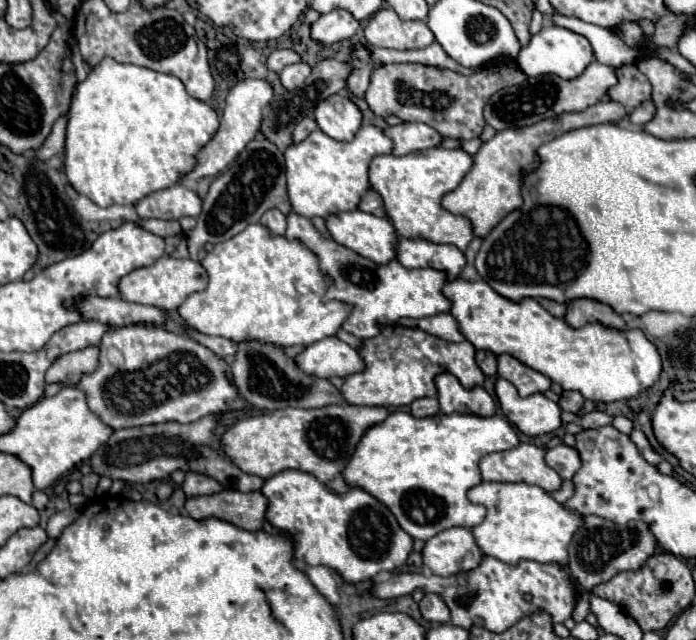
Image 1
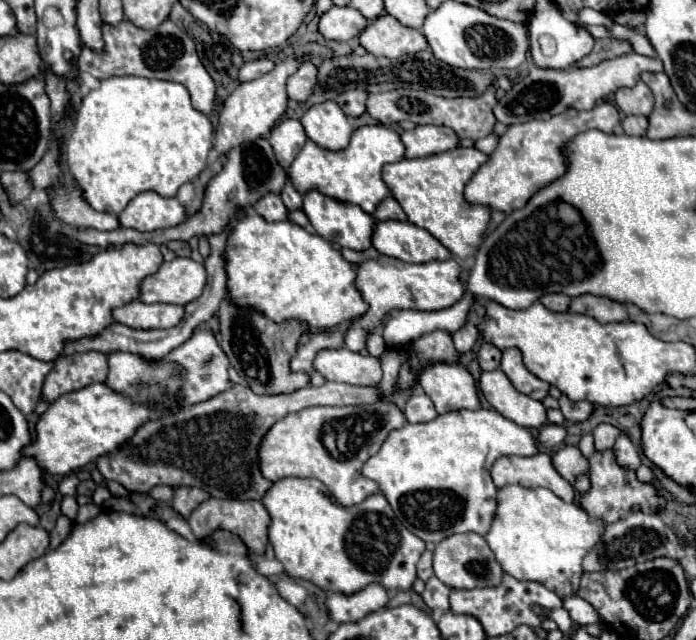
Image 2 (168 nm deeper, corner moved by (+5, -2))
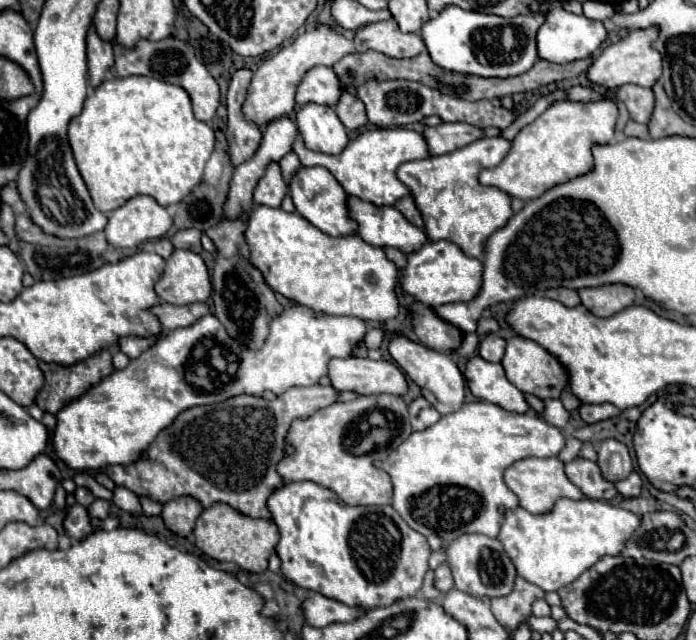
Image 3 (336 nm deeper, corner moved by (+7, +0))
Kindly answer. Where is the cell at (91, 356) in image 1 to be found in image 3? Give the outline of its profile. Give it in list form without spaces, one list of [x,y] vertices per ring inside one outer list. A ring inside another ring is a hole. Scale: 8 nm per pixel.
[[[99,350],[93,356],[79,360],[71,366],[61,366],[61,364],[47,364],[47,362],[39,362],[39,368],[45,376],[45,386],[41,388],[41,392],[35,398],[35,404],[43,410],[43,412],[51,412],[57,414],[69,400],[79,398],[87,388],[95,386],[103,376],[109,376],[113,372],[113,364],[111,364],[111,352],[109,350]]]

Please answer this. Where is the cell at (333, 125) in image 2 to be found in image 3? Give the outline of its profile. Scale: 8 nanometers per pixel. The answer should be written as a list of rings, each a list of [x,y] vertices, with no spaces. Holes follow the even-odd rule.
[[[301,106],[297,112],[297,128],[305,146],[313,152],[339,154],[349,142],[347,130],[331,106]]]

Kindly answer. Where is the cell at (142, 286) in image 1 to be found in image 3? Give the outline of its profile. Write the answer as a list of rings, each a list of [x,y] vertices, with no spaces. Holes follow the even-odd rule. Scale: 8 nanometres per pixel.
[[[175,250],[165,266],[165,272],[161,280],[155,284],[155,292],[159,300],[169,304],[193,304],[193,302],[205,302],[211,294],[211,280],[207,266],[203,258],[191,250]]]

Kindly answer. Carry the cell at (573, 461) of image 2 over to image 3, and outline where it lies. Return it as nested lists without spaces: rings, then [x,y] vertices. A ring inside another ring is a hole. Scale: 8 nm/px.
[[[579,456],[573,458],[571,462],[565,464],[565,474],[577,488],[581,488],[581,492],[587,498],[613,500],[615,494],[617,494],[615,484],[605,480],[601,476],[599,466],[591,460],[585,460],[585,458],[579,458]]]

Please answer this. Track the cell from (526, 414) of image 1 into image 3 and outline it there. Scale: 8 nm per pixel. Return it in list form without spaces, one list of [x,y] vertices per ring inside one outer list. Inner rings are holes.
[[[479,356],[471,358],[467,362],[465,378],[467,378],[469,390],[479,400],[497,404],[507,412],[517,412],[517,414],[531,412],[531,406],[527,404],[523,392],[507,380],[501,364],[485,362]]]

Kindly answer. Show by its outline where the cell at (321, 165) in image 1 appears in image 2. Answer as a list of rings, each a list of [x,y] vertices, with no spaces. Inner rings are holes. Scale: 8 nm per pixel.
[[[381,124],[377,126],[361,126],[353,132],[351,144],[339,152],[329,152],[313,144],[311,140],[305,142],[293,164],[289,166],[287,174],[293,186],[303,194],[311,188],[321,190],[329,198],[343,200],[349,204],[357,204],[367,214],[373,214],[375,208],[391,196],[391,190],[383,182],[381,170],[385,164],[399,162],[405,158],[405,146],[401,142],[399,132],[389,130]]]

